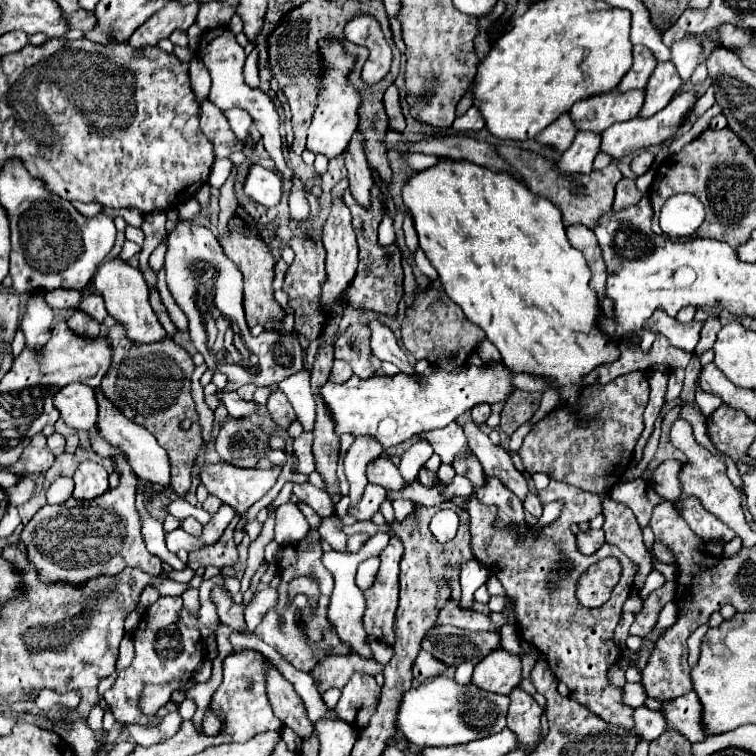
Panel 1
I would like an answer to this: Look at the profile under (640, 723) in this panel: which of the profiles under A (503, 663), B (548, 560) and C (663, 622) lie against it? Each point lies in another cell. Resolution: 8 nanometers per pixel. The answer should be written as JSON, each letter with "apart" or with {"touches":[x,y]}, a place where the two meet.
{"A":"apart","B":{"touches":[632,720]},"C":"apart"}

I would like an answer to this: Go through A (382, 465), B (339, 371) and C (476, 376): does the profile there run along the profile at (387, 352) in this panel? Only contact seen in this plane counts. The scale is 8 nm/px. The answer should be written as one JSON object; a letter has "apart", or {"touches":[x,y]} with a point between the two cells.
{"A":"apart","B":"apart","C":{"touches":[407,373]}}

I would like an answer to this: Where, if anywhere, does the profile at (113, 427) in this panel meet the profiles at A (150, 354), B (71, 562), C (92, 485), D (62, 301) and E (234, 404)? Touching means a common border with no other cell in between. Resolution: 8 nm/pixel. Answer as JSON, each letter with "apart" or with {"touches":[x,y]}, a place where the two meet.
{"A":{"touches":[145,428]},"B":{"touches":[120,447]},"C":"apart","D":"apart","E":"apart"}

